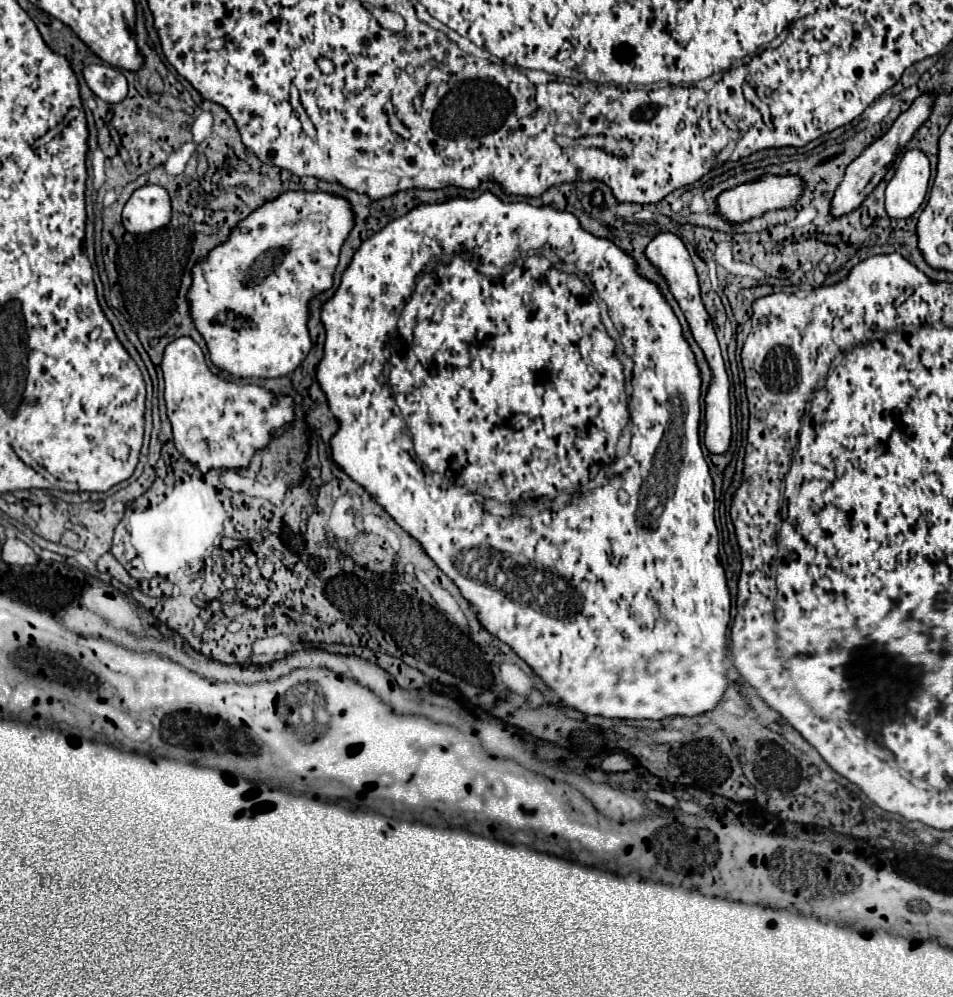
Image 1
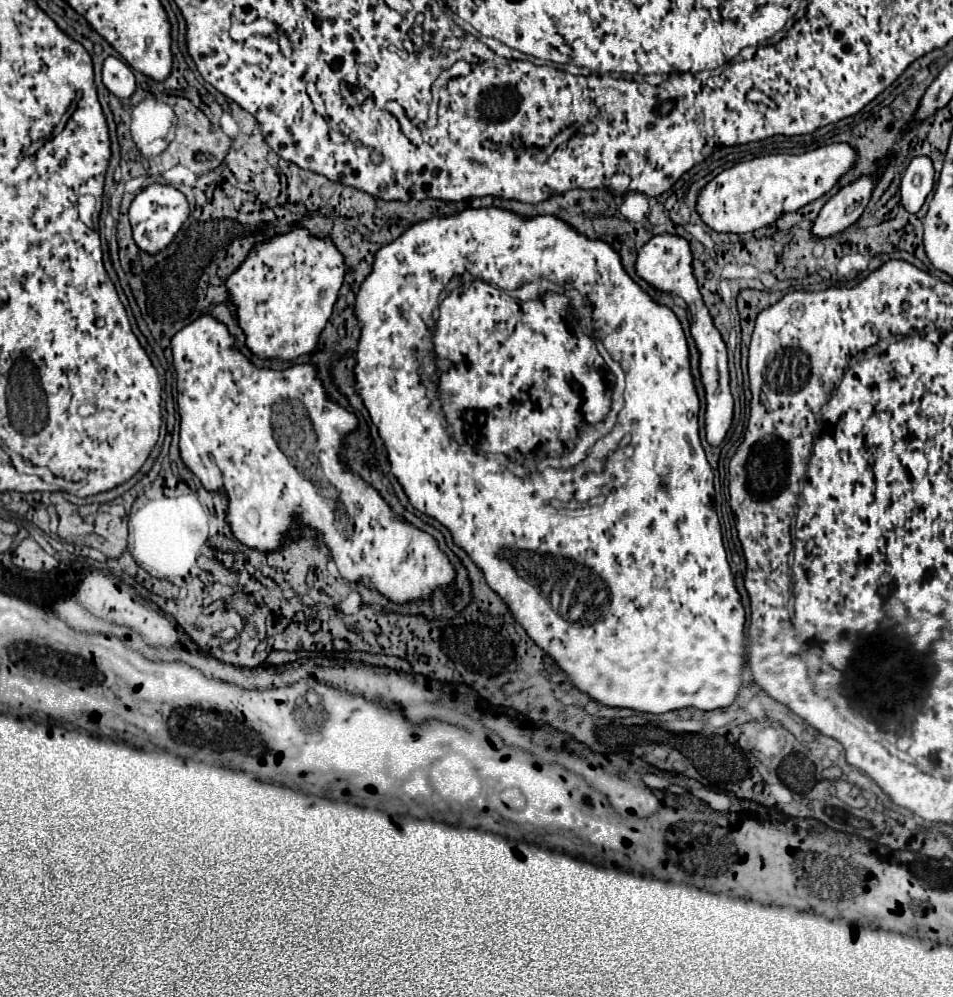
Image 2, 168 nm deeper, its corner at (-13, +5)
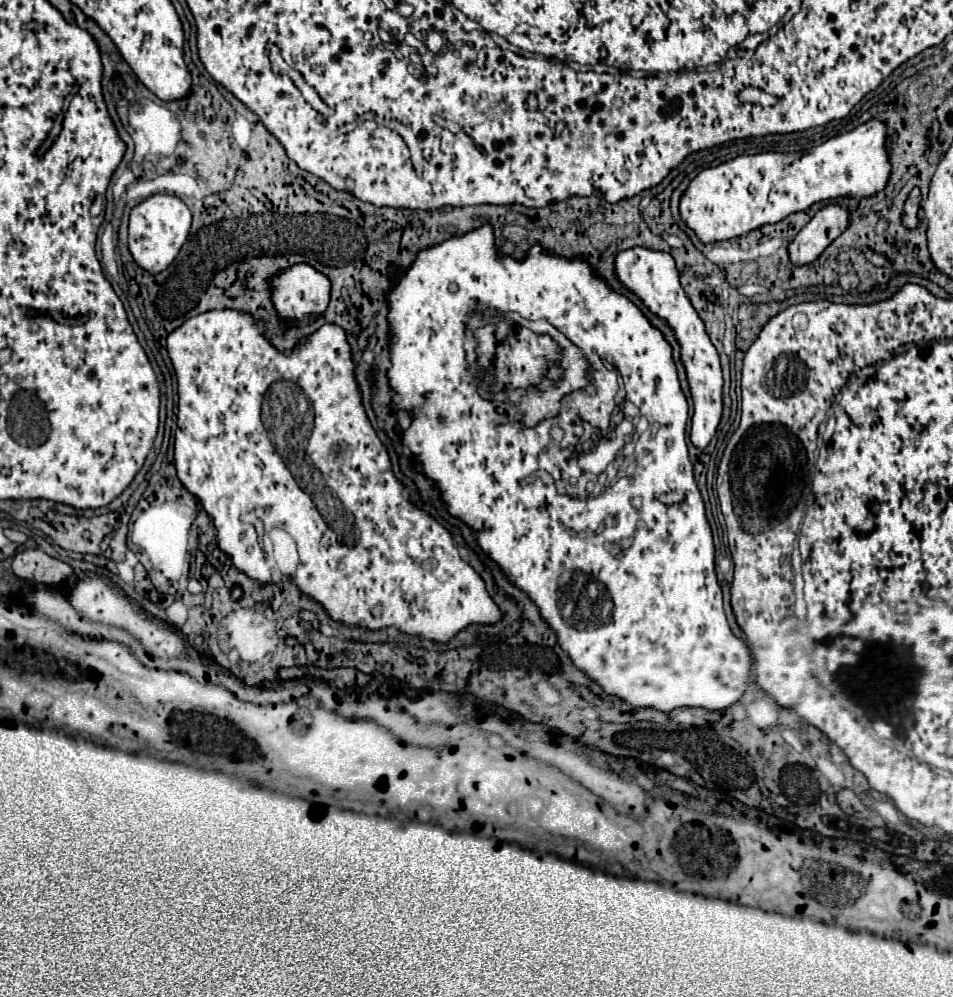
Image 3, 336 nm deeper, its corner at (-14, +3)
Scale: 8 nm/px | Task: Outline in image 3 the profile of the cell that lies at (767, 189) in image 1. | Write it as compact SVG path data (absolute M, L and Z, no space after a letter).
M870 119L808 153L740 155L716 167L702 169L682 193L678 209L682 221L702 243L716 243L740 237L768 223L778 223L790 213L806 211L818 201L872 197L886 187L888 179L890 159L886 149L886 123Z

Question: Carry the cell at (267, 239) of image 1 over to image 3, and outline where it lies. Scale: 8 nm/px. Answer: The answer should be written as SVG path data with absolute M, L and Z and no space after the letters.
M306 263L286 269L272 281L272 303L276 311L286 319L312 321L316 315L324 313L328 301L330 301L330 279Z

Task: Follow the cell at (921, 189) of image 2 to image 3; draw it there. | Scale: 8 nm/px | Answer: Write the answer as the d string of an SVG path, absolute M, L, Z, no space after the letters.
M914 187L904 203L904 211L902 211L902 225L906 229L914 229L920 225L920 219L918 219L918 207L920 207L920 201L922 194L918 187Z

